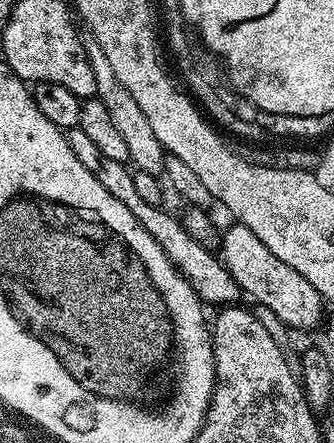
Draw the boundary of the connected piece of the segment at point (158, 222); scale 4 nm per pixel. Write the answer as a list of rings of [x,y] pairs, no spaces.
[[[79,126],[66,128],[65,134],[73,153],[77,155],[77,161],[81,161],[81,165],[85,165],[85,169],[89,169],[89,173],[93,173],[93,177],[97,177],[97,181],[101,181],[101,185],[105,185],[108,193],[113,193],[113,197],[117,197],[117,201],[121,201],[121,205],[125,205],[125,209],[129,209],[129,213],[133,213],[133,217],[137,217],[137,221],[143,226],[145,233],[149,233],[149,237],[153,237],[153,241],[157,241],[157,245],[161,245],[165,257],[169,257],[169,261],[174,265],[176,271],[180,271],[185,277],[185,281],[189,281],[189,285],[199,294],[199,298],[204,304],[235,305],[242,300],[242,291],[233,281],[232,275],[227,271],[222,260],[214,252],[205,249],[205,245],[193,241],[193,237],[185,229],[182,218],[178,214],[170,215],[166,206],[149,205],[140,197],[137,188],[133,185],[135,176],[132,168],[127,163],[105,157],[105,153],[101,153],[101,149],[97,149],[97,145],[86,136]]]

